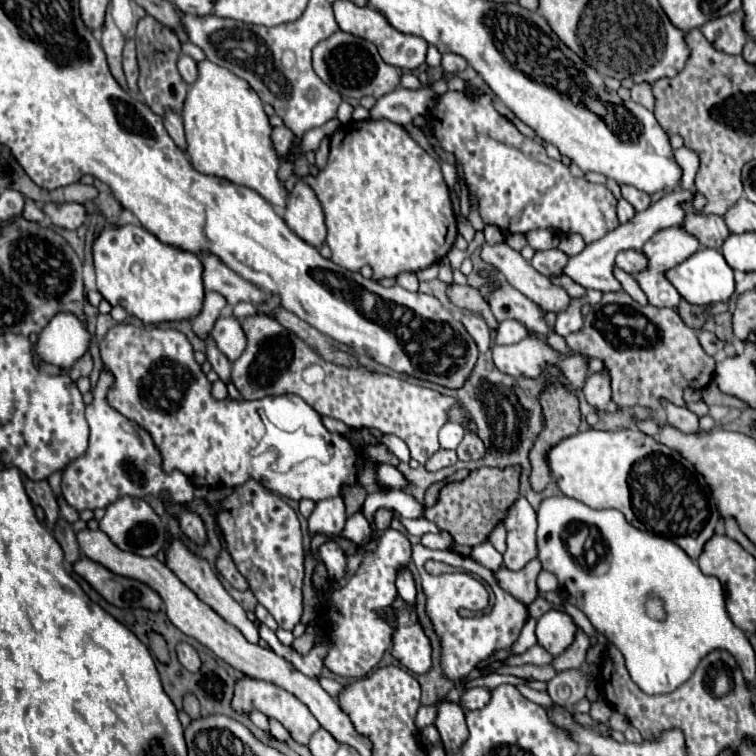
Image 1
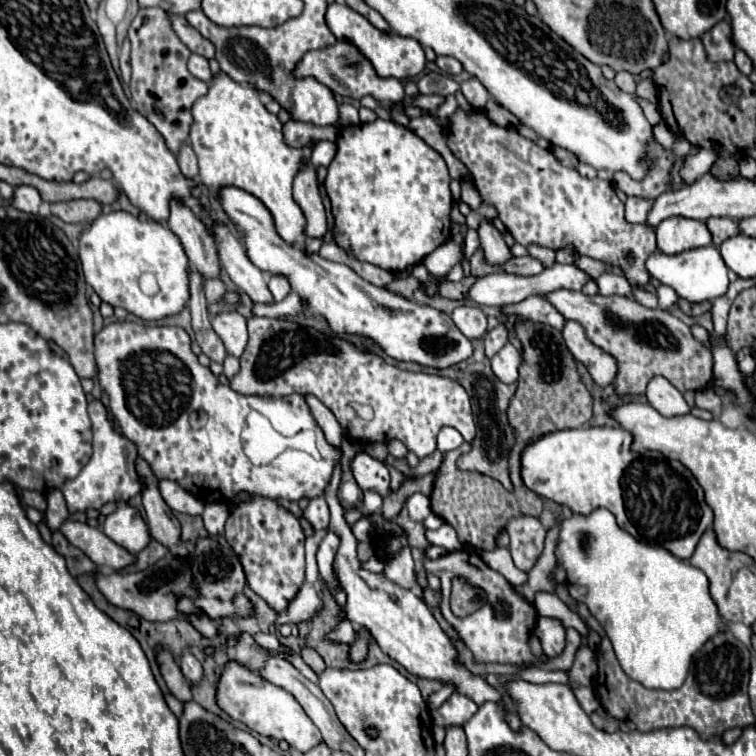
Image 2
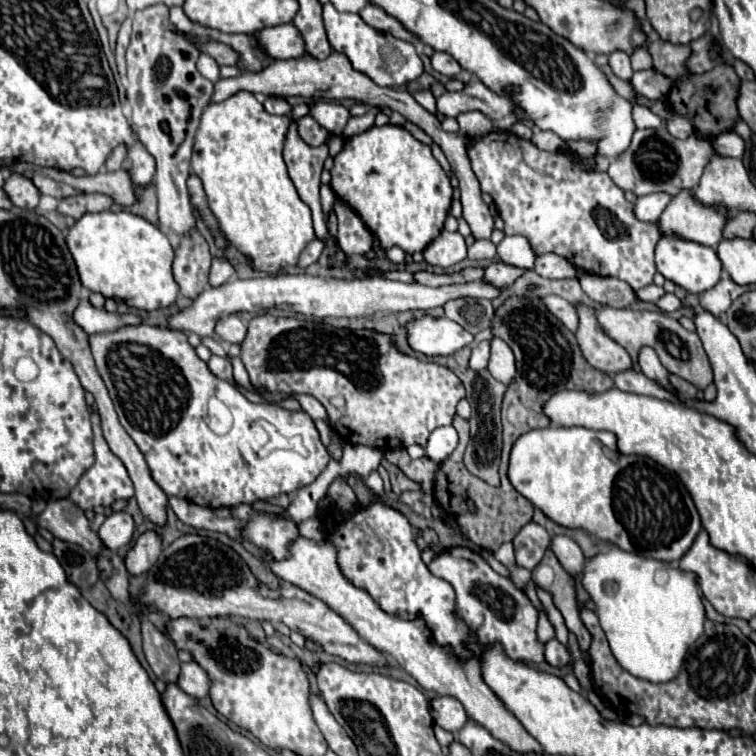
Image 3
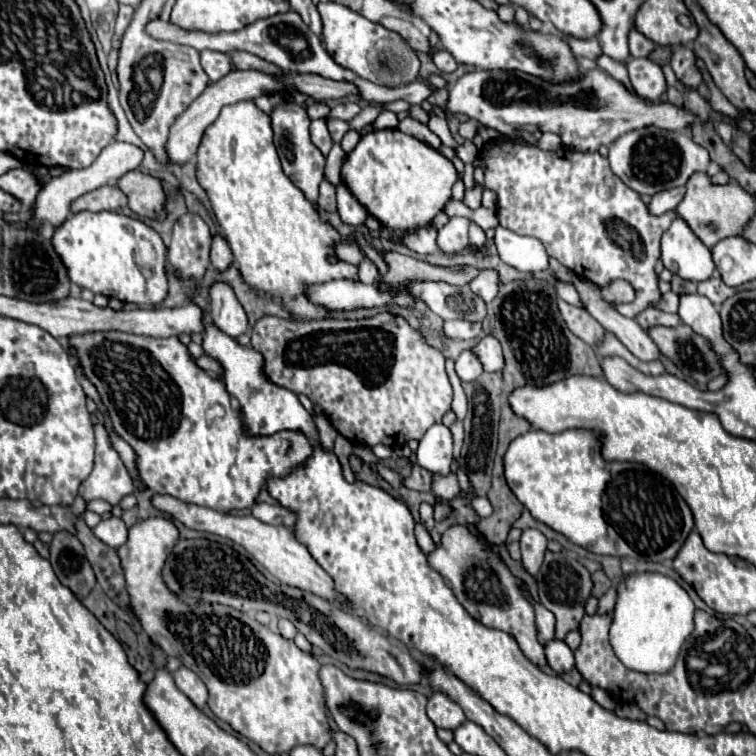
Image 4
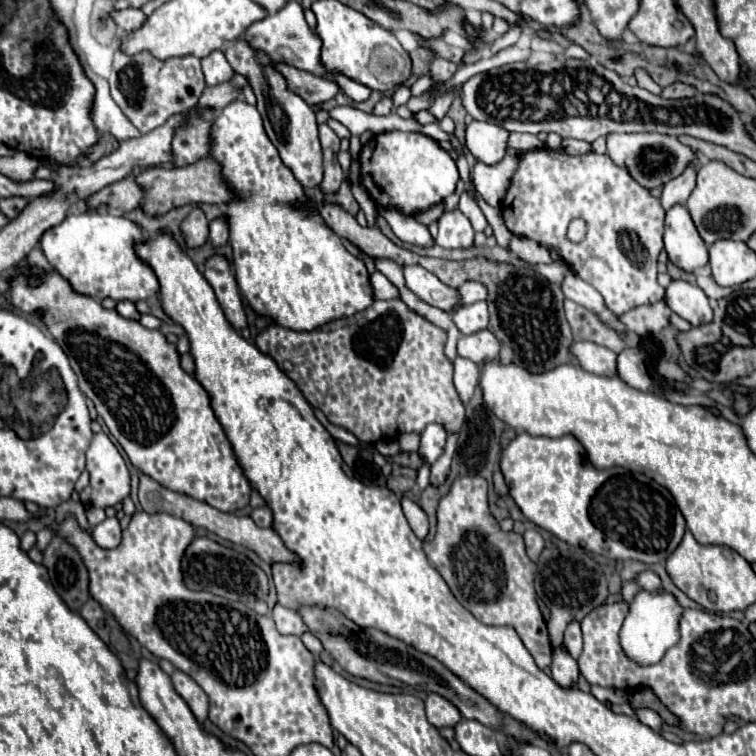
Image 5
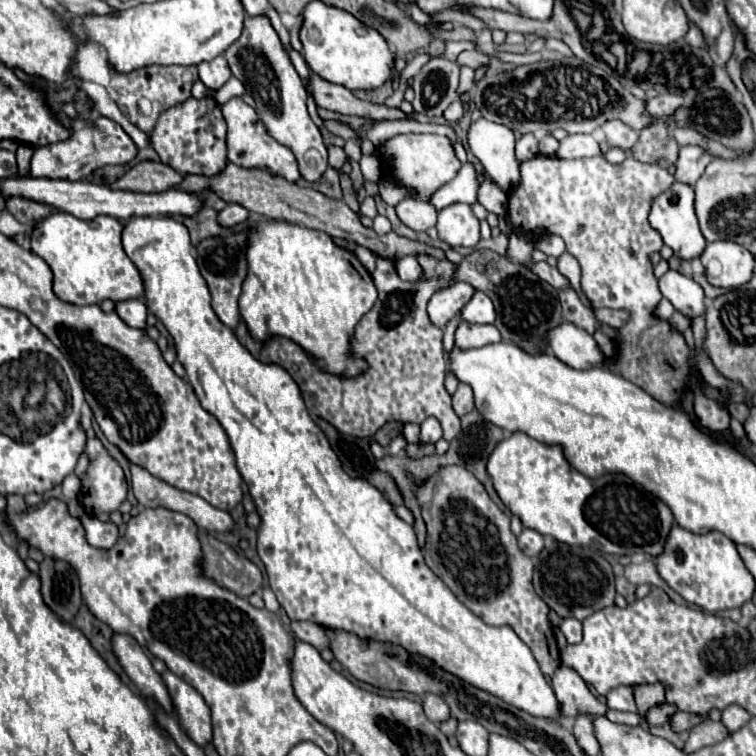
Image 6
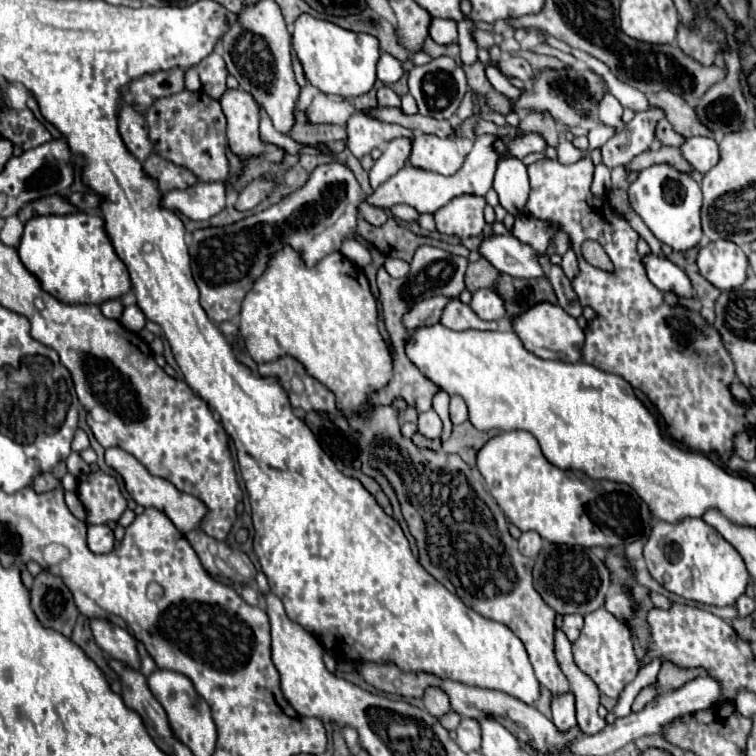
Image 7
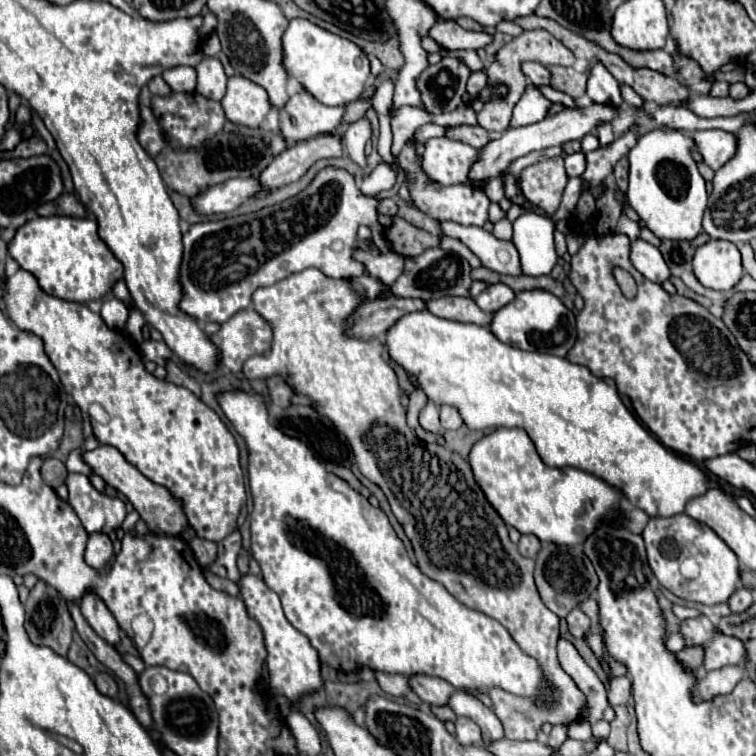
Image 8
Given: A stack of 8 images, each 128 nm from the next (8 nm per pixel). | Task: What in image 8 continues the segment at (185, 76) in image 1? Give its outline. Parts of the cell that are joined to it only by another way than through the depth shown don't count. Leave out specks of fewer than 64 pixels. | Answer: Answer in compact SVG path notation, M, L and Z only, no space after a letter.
M206 56L198 66L198 86L196 92L206 96L206 98L214 98L214 100L222 100L222 94L226 94L226 72L222 68L222 62L214 56Z

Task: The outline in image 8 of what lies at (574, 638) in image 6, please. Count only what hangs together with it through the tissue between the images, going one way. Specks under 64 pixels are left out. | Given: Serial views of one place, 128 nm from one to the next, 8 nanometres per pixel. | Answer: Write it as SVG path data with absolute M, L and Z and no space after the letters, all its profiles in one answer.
M574 608L568 616L566 616L566 622L568 622L568 630L574 638L582 638L588 628L590 628L590 618L580 610L580 608Z

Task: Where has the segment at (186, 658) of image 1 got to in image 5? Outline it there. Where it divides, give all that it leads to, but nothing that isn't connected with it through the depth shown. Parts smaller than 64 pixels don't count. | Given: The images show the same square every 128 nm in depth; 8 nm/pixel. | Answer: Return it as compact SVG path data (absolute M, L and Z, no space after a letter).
M176 670L172 674L172 684L174 684L176 692L186 700L186 704L190 706L190 710L194 712L198 722L204 722L206 716L208 716L208 696L206 696L206 692L182 670Z

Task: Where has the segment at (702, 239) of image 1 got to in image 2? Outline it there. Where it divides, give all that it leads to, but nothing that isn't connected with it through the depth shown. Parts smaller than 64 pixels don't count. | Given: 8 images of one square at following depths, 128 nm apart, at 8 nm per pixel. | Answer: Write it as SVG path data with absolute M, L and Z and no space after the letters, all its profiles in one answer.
M708 218L706 222L706 228L710 230L712 234L712 244L718 248L726 238L732 238L736 234L740 234L738 230L738 222L732 220L732 218Z

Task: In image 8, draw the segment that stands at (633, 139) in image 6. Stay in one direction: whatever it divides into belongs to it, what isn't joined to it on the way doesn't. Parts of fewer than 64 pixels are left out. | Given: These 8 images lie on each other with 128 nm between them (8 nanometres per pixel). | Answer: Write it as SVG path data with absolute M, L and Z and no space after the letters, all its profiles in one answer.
M596 62L592 66L590 78L588 78L588 96L598 104L612 104L618 110L622 108L622 96L618 88L618 80L602 66L602 62Z

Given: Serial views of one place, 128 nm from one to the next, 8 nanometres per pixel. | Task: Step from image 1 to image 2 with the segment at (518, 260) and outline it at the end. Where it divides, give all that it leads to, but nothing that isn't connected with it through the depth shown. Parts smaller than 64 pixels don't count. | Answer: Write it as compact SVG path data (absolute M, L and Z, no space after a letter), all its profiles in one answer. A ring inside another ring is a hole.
M488 218L482 220L480 230L478 230L478 238L480 238L480 248L484 250L486 264L502 266L502 264L506 264L508 260L514 258L512 252L510 252L510 248L506 246L502 234L490 224ZM554 290L542 294L542 298L546 298L566 320L580 322L586 330L586 338L594 346L616 358L618 372L614 378L614 392L618 396L644 396L646 386L654 376L664 376L682 394L686 390L704 390L712 382L712 352L692 336L690 328L682 320L666 310L646 308L628 296L586 296L574 290Z

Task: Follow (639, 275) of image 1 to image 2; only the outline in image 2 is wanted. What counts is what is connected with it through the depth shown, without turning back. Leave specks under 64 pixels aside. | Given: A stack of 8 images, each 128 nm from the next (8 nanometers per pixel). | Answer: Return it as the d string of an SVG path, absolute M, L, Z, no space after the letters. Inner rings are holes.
M668 218L656 230L658 250L662 254L680 254L692 248L710 246L712 238L704 222L694 222L688 218ZM660 284L656 288L656 298L658 298L658 308L660 310L670 310L678 302L678 294L670 286L664 286L664 284Z

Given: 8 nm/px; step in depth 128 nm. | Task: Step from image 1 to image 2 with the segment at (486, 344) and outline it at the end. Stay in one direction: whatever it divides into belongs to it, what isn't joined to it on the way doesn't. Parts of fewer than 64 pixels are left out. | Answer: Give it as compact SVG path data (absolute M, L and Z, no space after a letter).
M460 306L452 312L452 320L468 340L480 340L486 334L486 316L480 308Z

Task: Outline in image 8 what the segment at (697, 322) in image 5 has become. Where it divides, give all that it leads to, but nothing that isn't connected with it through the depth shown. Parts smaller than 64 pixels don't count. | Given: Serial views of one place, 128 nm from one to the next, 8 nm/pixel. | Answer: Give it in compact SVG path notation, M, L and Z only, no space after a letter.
M642 238L632 242L632 256L630 256L634 268L646 276L648 280L656 282L656 284L664 284L666 280L670 280L670 268L664 262L660 250L648 242L644 242Z

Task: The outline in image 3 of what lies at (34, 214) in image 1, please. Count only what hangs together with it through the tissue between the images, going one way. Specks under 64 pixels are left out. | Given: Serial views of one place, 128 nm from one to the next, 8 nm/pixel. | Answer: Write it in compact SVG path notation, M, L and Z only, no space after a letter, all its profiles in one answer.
M10 174L10 178L6 178L4 192L12 200L12 204L18 208L34 210L38 206L38 200L40 200L36 186L28 178L22 178L20 174Z

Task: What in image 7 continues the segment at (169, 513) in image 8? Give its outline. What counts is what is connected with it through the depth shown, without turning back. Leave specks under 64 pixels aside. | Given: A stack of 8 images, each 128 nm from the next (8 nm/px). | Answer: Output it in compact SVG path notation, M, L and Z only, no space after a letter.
M108 448L106 450L106 464L114 466L120 476L124 478L124 484L126 484L126 490L130 492L130 496L136 500L136 504L144 506L144 508L158 508L162 512L168 514L168 518L178 526L178 530L182 530L184 534L198 528L198 524L202 524L204 516L208 514L206 506L192 494L186 494L186 492L180 492L176 490L174 484L170 484L168 480L164 478L158 478L158 476L152 476L132 454L120 450L120 448Z

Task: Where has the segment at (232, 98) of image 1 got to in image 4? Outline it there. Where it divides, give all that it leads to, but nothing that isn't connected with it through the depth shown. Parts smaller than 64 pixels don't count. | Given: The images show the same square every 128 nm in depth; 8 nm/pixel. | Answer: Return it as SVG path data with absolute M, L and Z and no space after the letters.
M252 100L224 106L220 116L204 130L196 156L196 178L210 198L214 216L222 228L224 238L230 244L236 264L240 266L242 278L252 288L268 294L270 290L274 290L274 294L298 294L298 286L302 286L302 282L328 282L334 278L356 280L356 266L346 262L326 262L326 256L334 254L330 250L330 244L340 240L338 232L328 222L322 222L314 206L282 172L280 158L274 146L272 120L266 112L258 110Z

